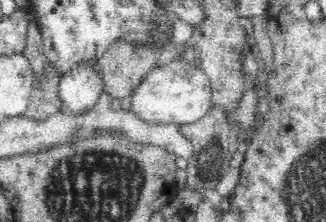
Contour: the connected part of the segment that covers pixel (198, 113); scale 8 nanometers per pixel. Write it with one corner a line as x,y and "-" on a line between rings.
185,61
155,66
133,93
133,111
143,119
159,123
195,123
206,117
212,105
211,85
205,71

